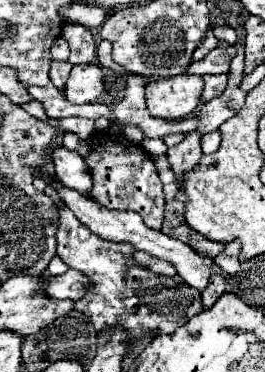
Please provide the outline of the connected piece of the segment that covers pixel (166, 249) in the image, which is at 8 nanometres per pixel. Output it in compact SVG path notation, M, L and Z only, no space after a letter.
M52 177L50 183L56 185L62 201L70 207L70 211L78 217L80 223L84 223L92 233L100 235L102 239L108 239L108 241L126 241L130 245L134 245L134 249L138 251L144 251L156 259L164 259L168 263L172 263L178 271L178 275L184 279L184 283L192 285L194 289L202 291L208 281L210 281L210 275L212 275L212 265L214 261L210 257L202 257L198 255L190 245L170 237L170 235L164 235L162 231L156 231L156 229L150 229L144 225L142 217L138 217L138 213L130 213L130 211L112 211L112 209L106 209L102 205L98 205L94 199L90 197L82 197L80 193L74 193L74 189L66 189L66 187L60 187L58 181Z

